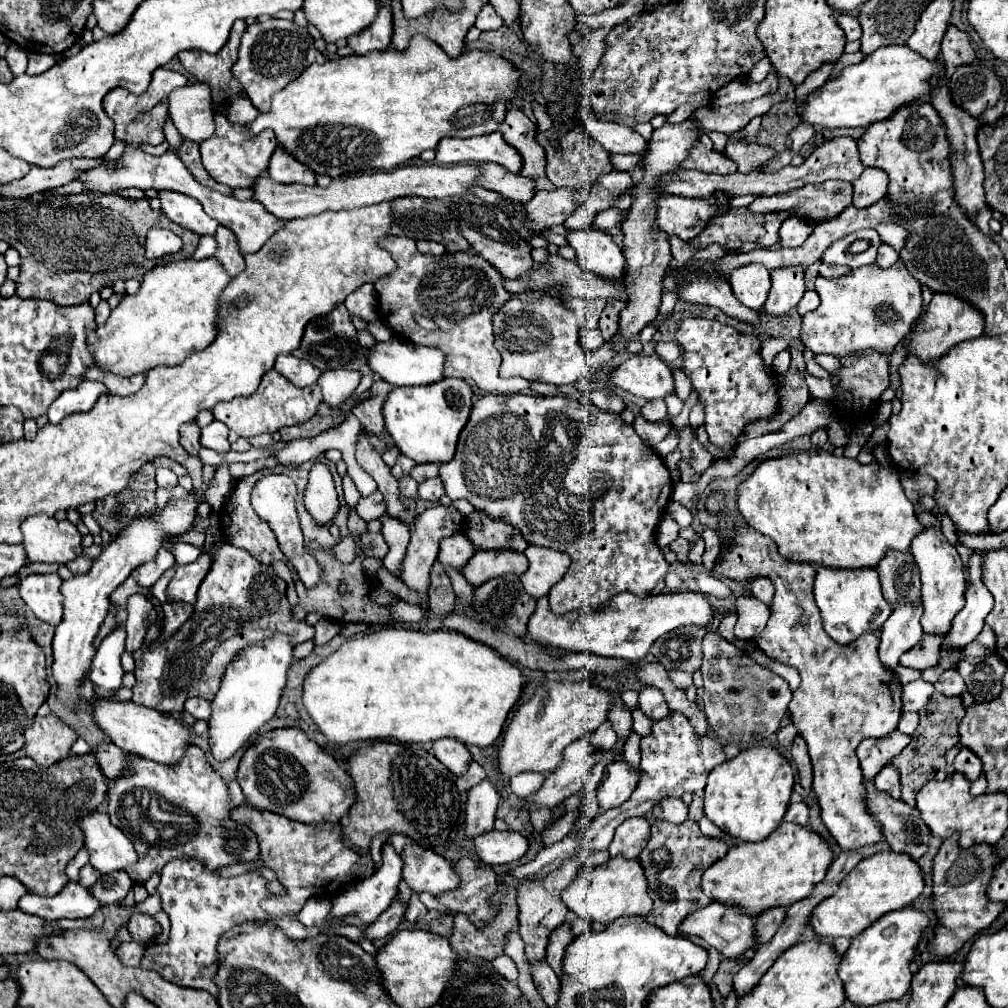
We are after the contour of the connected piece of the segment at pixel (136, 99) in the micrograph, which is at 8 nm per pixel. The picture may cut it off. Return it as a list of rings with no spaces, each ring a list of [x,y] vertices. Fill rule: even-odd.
[[[158,68],[152,74],[152,82],[150,82],[148,90],[140,96],[134,96],[124,88],[110,90],[104,96],[104,110],[116,124],[116,138],[126,144],[136,144],[136,146],[142,142],[146,142],[146,144],[164,142],[164,124],[168,120],[168,94],[174,88],[182,88],[186,84],[188,84],[188,80],[184,74],[168,70],[168,68]]]

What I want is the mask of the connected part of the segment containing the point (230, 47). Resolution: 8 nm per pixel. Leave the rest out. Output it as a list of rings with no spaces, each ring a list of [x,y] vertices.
[[[236,20],[226,46],[218,54],[210,56],[200,50],[186,50],[178,54],[180,64],[186,68],[186,72],[190,72],[200,82],[210,86],[212,102],[216,104],[232,102],[244,94],[238,80],[230,72],[238,60],[238,46],[244,30],[246,30],[246,22]]]

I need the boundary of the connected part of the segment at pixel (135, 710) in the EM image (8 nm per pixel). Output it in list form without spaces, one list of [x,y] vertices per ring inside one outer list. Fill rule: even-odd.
[[[84,680],[80,694],[88,702],[92,702],[92,706],[94,706],[92,712],[94,712],[96,724],[112,738],[112,742],[116,746],[120,746],[122,750],[126,750],[134,756],[140,756],[140,758],[146,758],[146,760],[152,760],[158,764],[176,766],[184,758],[186,748],[192,744],[190,738],[194,736],[194,732],[188,726],[184,726],[182,720],[176,720],[168,714],[162,714],[162,712],[146,708],[146,706],[138,706],[134,702],[112,702],[106,698],[94,700],[94,686],[90,680]]]

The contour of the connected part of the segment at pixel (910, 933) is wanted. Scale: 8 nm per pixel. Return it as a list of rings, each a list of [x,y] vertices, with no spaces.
[[[908,906],[904,910],[884,914],[868,930],[852,938],[850,948],[842,956],[838,972],[838,976],[844,982],[848,1000],[860,1006],[872,1006],[886,1000],[902,998],[910,990],[910,980],[912,980],[910,964],[916,956],[918,944],[926,936],[928,924],[930,920],[922,910]]]

